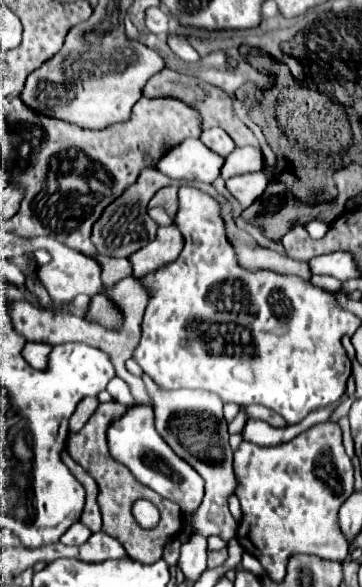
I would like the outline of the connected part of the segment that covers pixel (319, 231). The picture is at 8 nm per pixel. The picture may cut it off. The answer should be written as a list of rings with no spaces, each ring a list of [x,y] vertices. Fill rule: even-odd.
[[[314,220],[314,222],[308,222],[306,224],[306,230],[308,230],[308,234],[312,238],[322,238],[326,234],[326,230],[328,230],[328,224],[326,222],[320,222],[320,220]]]

